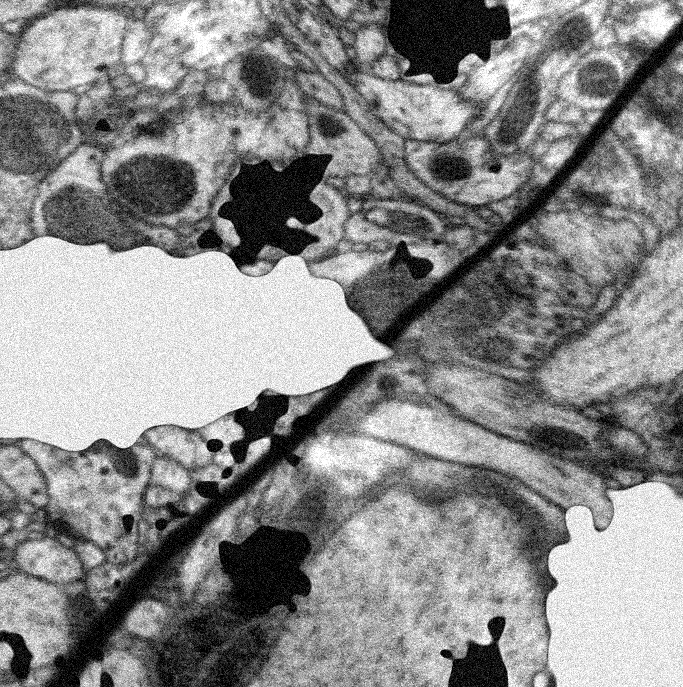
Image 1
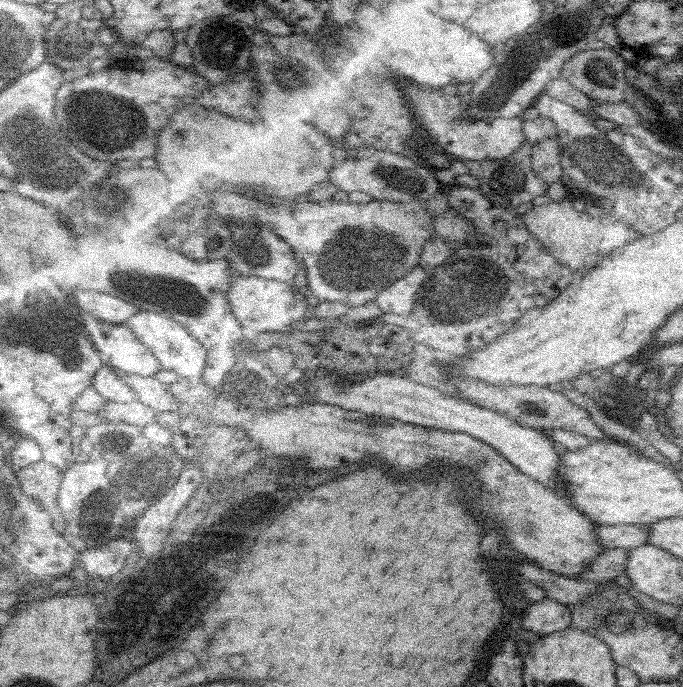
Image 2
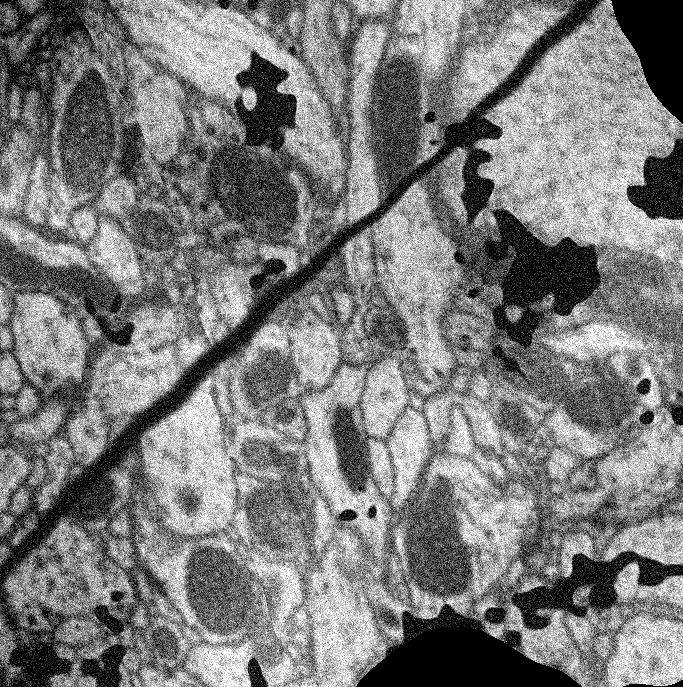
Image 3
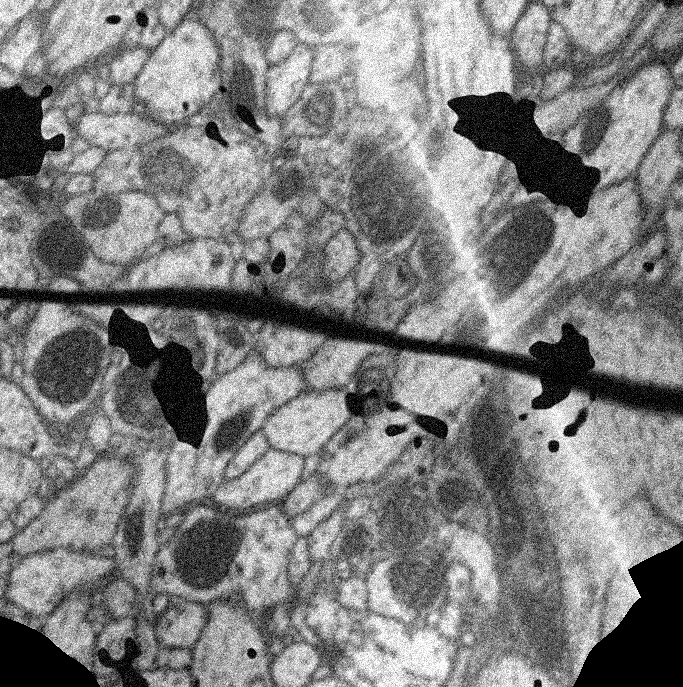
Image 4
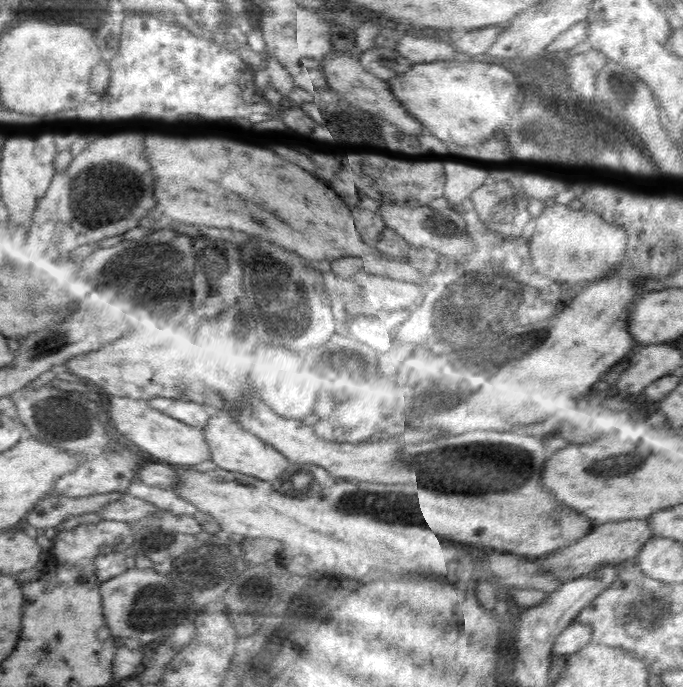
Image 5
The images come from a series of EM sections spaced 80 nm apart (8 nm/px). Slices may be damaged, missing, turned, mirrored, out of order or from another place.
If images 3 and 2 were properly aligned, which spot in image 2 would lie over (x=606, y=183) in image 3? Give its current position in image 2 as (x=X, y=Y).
(x=265, y=624)

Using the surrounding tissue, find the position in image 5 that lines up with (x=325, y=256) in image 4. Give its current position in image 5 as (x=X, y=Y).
(x=400, y=288)

